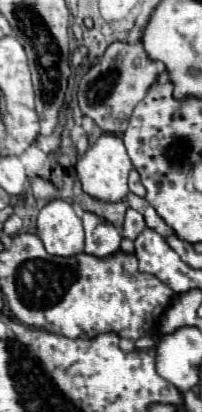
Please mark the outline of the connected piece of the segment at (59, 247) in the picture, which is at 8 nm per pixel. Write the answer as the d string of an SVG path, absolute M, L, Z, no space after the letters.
M52 200L40 210L38 236L52 256L76 256L84 250L82 220L64 200Z

